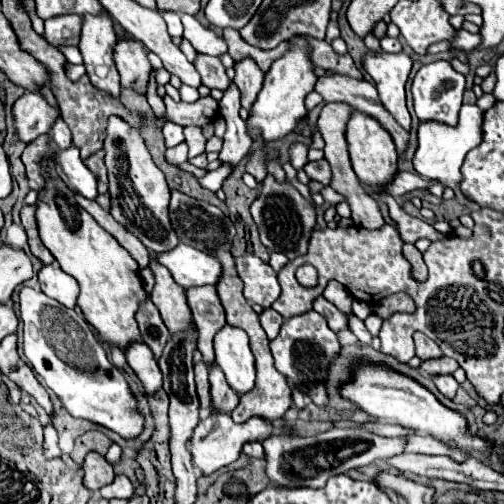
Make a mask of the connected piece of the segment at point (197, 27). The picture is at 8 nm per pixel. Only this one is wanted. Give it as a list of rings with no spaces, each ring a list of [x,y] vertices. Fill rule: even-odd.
[[[181,14],[183,20],[183,38],[191,42],[191,46],[199,52],[199,54],[207,54],[207,56],[223,56],[227,54],[227,42],[223,40],[223,36],[215,34],[211,28],[203,26],[195,16],[189,14]]]

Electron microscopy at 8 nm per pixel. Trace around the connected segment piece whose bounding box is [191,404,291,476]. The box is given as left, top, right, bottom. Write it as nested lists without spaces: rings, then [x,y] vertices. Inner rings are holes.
[[[213,404],[209,406],[209,416],[205,420],[201,420],[193,432],[193,438],[191,438],[191,456],[193,456],[193,464],[201,470],[203,476],[209,476],[213,474],[215,470],[219,468],[225,468],[229,466],[231,462],[235,462],[241,454],[241,448],[247,456],[251,458],[265,458],[263,456],[263,448],[261,448],[261,442],[249,442],[249,440],[265,440],[273,434],[291,434],[291,430],[287,430],[285,426],[281,424],[265,424],[265,420],[247,420],[245,424],[235,424],[231,420],[229,414],[223,414],[223,412],[217,412],[213,408]],[[249,442],[249,444],[245,444]]]

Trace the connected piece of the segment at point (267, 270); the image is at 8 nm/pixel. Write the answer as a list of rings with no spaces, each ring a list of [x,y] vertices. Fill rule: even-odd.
[[[255,254],[237,256],[235,264],[239,278],[245,284],[243,296],[247,298],[247,302],[269,308],[271,302],[275,302],[281,292],[277,282],[277,272]]]

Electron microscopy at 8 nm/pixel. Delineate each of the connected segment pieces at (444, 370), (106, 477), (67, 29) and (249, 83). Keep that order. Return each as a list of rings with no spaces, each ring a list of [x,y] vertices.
[[[437,358],[437,360],[425,360],[419,366],[423,372],[427,372],[427,376],[439,376],[439,374],[451,374],[459,368],[459,364],[453,358]]]
[[[91,452],[87,454],[85,462],[83,462],[83,470],[85,470],[85,476],[83,476],[83,484],[95,492],[107,484],[113,482],[115,478],[115,472],[113,472],[113,466],[105,460],[105,456],[97,454],[97,452]]]
[[[57,16],[55,20],[45,20],[45,40],[59,46],[77,46],[81,38],[81,18],[79,16]]]
[[[243,60],[241,64],[235,64],[235,80],[233,82],[241,92],[241,106],[247,112],[251,112],[251,106],[263,84],[263,72],[257,70],[257,64],[253,64],[253,60]]]

